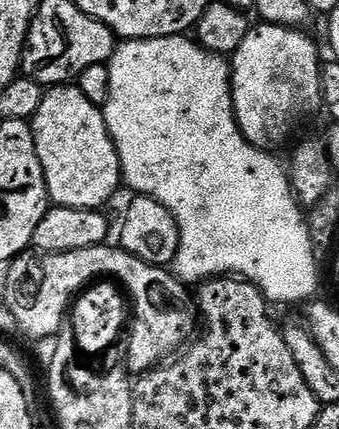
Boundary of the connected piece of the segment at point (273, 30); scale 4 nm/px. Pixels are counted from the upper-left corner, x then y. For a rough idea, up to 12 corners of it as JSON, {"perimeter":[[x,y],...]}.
{"perimeter":[[259,22],[230,68],[234,116],[275,149],[323,110],[305,30]]}

